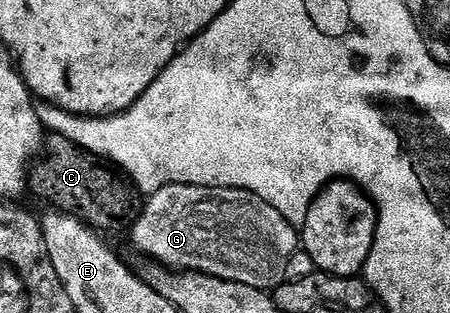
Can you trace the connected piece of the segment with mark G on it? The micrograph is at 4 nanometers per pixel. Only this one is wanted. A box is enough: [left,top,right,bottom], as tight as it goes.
[129,184,300,292]

